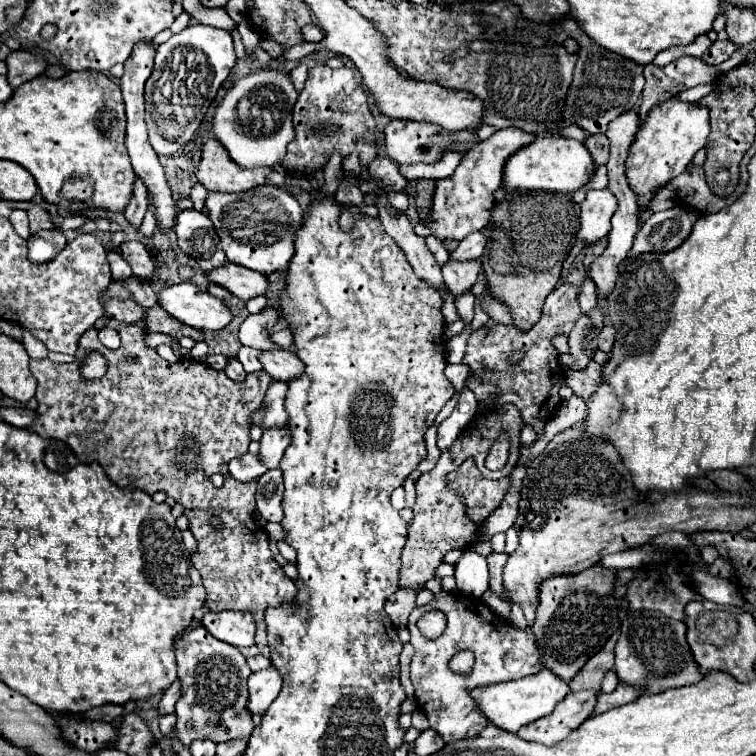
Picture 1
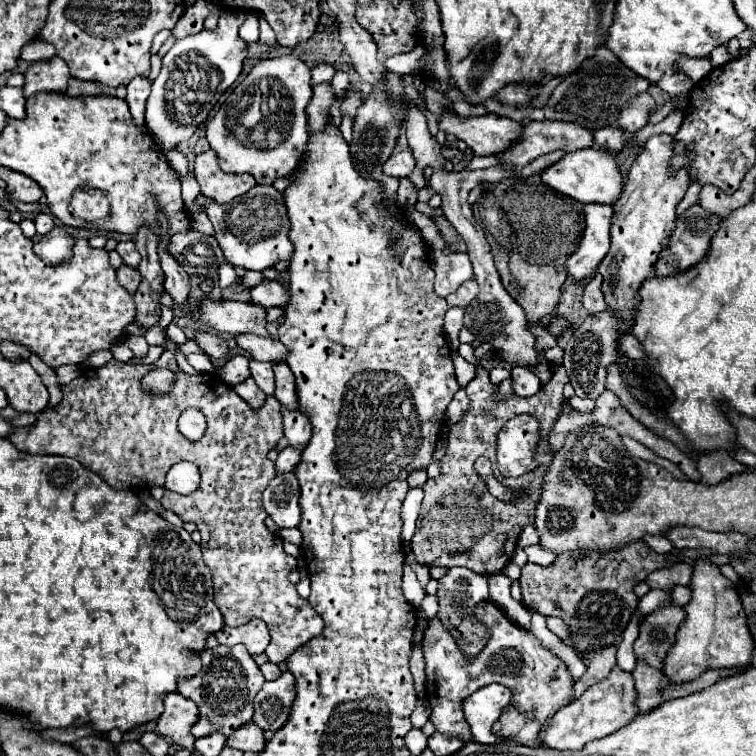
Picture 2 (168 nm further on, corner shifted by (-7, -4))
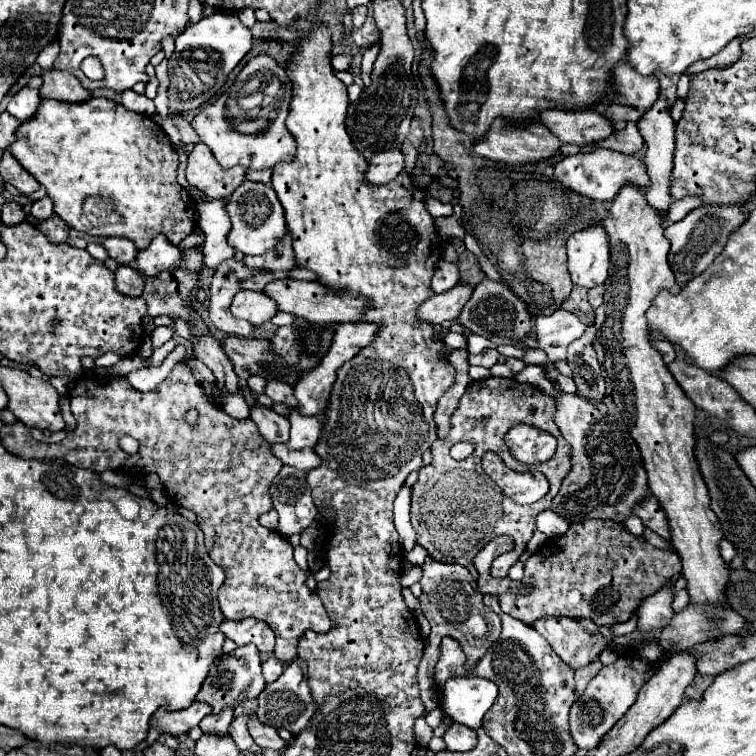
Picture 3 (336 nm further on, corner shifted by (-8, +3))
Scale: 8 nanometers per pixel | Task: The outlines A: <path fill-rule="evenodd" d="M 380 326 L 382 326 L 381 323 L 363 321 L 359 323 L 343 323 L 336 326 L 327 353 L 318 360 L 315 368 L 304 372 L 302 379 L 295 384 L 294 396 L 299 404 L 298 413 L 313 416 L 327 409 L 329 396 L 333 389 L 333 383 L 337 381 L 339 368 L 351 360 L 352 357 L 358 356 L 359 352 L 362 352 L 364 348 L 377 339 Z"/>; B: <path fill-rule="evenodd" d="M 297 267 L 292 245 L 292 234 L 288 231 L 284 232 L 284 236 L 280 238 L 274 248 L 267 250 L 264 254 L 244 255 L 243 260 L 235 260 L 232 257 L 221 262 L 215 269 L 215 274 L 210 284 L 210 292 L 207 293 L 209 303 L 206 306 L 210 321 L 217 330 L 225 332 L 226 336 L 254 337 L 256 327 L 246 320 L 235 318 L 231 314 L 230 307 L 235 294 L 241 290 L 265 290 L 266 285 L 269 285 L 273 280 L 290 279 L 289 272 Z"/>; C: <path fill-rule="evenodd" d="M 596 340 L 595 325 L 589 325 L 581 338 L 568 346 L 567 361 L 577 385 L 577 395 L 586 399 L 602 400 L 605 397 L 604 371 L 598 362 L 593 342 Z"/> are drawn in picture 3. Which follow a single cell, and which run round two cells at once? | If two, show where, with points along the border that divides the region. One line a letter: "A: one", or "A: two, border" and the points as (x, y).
A: one
B: one
C: one

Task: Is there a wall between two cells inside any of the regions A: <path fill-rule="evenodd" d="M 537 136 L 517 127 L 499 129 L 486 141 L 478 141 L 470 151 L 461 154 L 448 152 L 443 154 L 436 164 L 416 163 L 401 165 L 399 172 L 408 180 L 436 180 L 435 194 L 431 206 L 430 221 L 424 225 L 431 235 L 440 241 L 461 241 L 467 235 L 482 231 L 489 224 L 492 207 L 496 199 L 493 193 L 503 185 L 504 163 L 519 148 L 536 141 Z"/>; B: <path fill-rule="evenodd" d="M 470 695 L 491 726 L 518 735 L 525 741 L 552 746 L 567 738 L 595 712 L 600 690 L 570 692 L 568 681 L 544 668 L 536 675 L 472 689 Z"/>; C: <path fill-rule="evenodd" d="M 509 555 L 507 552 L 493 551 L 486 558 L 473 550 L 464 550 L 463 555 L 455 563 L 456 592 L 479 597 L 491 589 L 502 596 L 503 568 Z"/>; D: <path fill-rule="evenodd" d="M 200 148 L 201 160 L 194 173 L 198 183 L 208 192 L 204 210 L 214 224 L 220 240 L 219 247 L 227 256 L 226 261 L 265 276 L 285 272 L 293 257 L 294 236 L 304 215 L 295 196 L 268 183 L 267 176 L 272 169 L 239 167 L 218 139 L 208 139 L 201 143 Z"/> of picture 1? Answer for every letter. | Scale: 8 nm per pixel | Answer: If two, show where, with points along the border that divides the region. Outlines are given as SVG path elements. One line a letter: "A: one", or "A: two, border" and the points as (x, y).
A: two, border (463, 154), (461, 162), (449, 176), (436, 180)
B: two, border (570, 692), (549, 714), (525, 724), (516, 734)
C: two, border (486, 558), (488, 573), (489, 588)
D: two, border (267, 182), (241, 192), (208, 192)

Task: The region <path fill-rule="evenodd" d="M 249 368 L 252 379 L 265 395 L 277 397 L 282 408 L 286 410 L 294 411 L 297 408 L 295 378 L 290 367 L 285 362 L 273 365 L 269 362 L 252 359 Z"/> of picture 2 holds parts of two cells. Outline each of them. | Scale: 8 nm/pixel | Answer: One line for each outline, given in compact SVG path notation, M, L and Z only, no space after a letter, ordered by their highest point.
M252 359L249 363L250 373L256 385L265 393L273 395L275 391L275 374L273 364Z
M285 362L273 365L273 369L275 374L275 391L273 395L278 398L282 408L294 411L298 405L297 396L295 395L294 375Z

